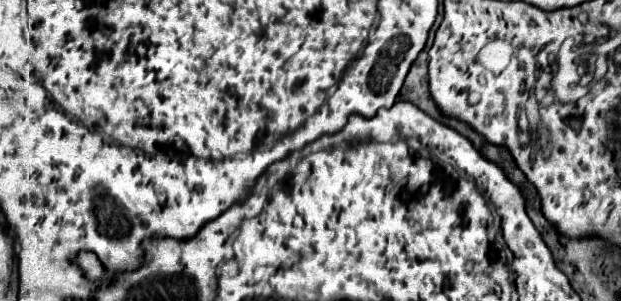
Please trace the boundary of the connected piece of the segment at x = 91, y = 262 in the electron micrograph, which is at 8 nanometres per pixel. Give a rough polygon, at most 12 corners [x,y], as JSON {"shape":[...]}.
{"shape":[[91,252],[79,254],[77,262],[87,278],[105,278],[105,270]]}

